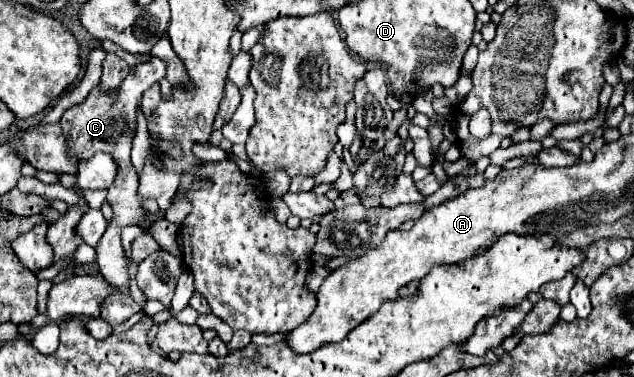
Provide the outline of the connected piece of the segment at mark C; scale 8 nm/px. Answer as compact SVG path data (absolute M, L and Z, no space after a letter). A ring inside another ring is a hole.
M152 57L148 63L140 63L134 67L134 73L130 73L122 81L120 95L116 99L100 93L100 89L92 89L80 105L70 107L60 119L60 127L68 137L68 153L72 153L72 157L76 157L78 161L84 161L98 151L110 153L116 147L120 133L128 133L128 131L136 133L136 105L142 101L142 93L152 83L164 77L166 77L166 63Z

